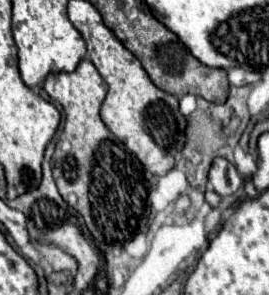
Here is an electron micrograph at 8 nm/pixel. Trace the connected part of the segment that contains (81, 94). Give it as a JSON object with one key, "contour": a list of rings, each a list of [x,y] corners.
{"contour":[[[83,59],[77,65],[77,69],[71,73],[65,73],[65,71],[63,73],[51,73],[45,79],[45,91],[49,93],[49,97],[57,99],[63,105],[63,111],[67,117],[63,135],[59,137],[59,141],[55,145],[55,153],[53,153],[53,177],[55,177],[55,183],[59,187],[59,193],[75,211],[79,211],[83,215],[85,225],[91,231],[97,249],[103,255],[109,255],[109,253],[117,255],[125,247],[125,243],[131,241],[137,233],[147,231],[151,207],[147,201],[149,181],[145,179],[143,165],[139,163],[139,159],[131,151],[127,151],[127,147],[103,123],[99,109],[101,109],[101,103],[107,95],[107,85],[89,59]]]}

